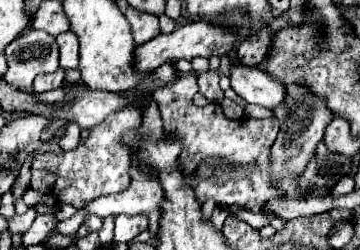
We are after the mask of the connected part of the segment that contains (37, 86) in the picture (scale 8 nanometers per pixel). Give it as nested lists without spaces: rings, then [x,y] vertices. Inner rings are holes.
[[[58,69],[58,71],[54,71],[54,73],[38,75],[38,77],[34,79],[32,89],[34,89],[36,93],[44,93],[44,91],[52,91],[52,89],[62,87],[62,83],[64,83],[64,71]]]

